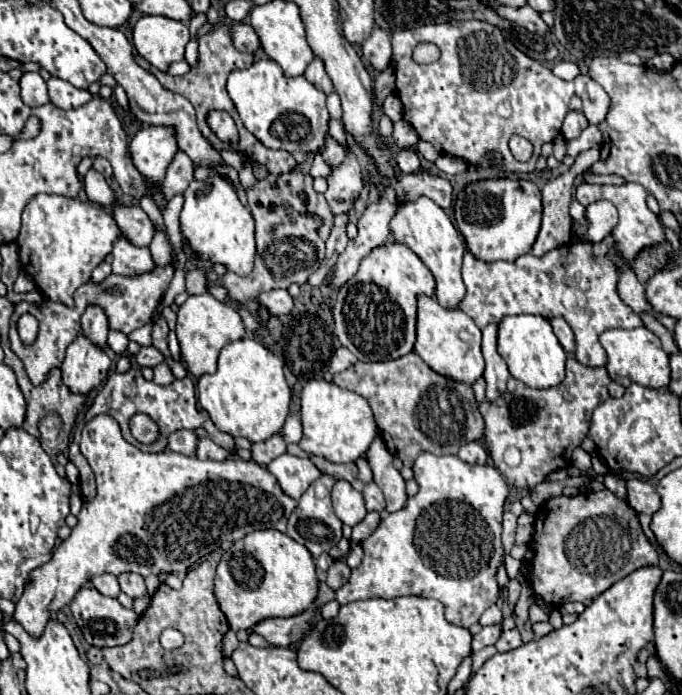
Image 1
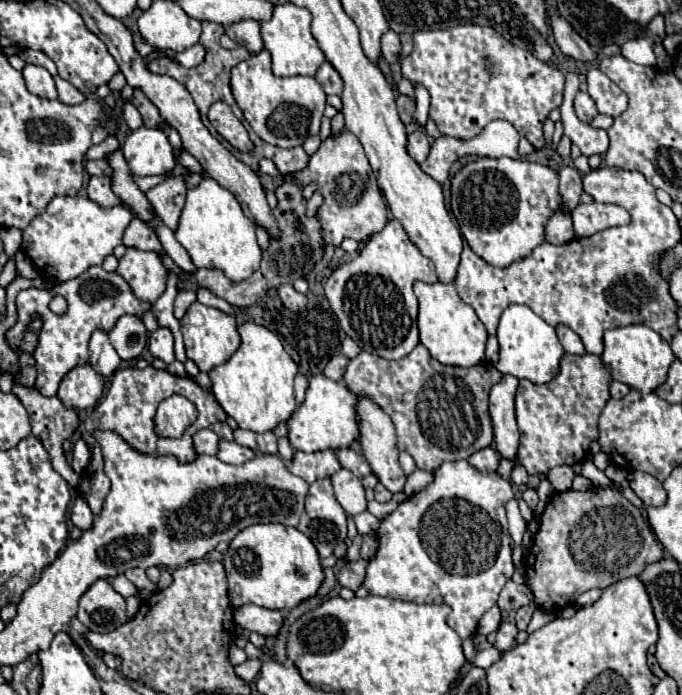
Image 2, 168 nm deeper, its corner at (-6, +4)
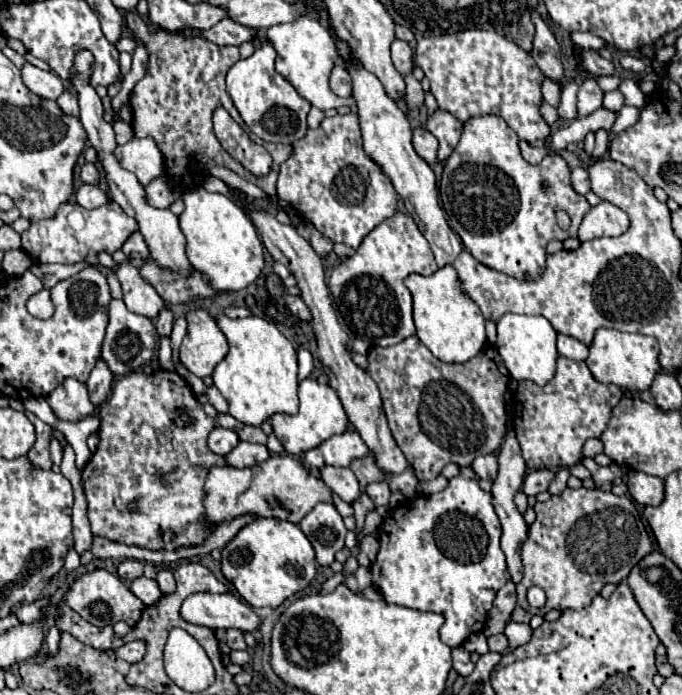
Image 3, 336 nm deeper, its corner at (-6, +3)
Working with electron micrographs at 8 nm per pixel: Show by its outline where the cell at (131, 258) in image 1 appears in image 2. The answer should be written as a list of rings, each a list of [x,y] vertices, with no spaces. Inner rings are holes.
[[[129,247],[119,259],[117,273],[131,285],[135,297],[155,303],[155,299],[165,291],[167,269],[161,257],[153,251],[139,251]]]

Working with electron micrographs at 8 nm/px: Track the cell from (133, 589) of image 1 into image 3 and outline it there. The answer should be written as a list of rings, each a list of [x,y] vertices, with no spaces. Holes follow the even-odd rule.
[[[123,560],[117,566],[117,574],[119,574],[119,578],[133,582],[135,578],[143,576],[143,562],[139,562],[139,560]]]

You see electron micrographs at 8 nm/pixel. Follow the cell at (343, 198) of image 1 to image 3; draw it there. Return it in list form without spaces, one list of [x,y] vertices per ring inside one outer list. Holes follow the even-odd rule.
[[[337,114],[333,118],[325,118],[319,128],[309,128],[303,140],[295,140],[293,154],[281,164],[277,196],[289,202],[301,214],[301,218],[305,222],[311,222],[325,238],[329,238],[331,242],[347,244],[351,248],[357,248],[365,234],[369,234],[377,224],[393,216],[399,204],[399,194],[395,192],[391,180],[387,180],[381,168],[363,152],[357,114]]]

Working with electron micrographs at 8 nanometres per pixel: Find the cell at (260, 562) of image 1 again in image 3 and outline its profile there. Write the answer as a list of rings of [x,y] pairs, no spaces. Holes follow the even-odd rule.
[[[259,518],[241,528],[223,548],[223,576],[235,586],[239,596],[253,608],[277,608],[289,596],[309,586],[317,572],[315,550],[297,524],[275,518]]]

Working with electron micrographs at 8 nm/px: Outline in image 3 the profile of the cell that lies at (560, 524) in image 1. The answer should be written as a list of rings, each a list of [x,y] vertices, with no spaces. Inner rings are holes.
[[[565,488],[563,494],[551,496],[547,502],[537,502],[535,506],[535,522],[527,528],[527,540],[521,546],[521,558],[523,558],[523,580],[517,584],[517,604],[525,608],[531,614],[545,616],[549,610],[581,610],[583,606],[591,604],[591,600],[601,592],[605,584],[619,584],[627,578],[631,568],[647,556],[653,546],[649,540],[649,534],[645,530],[645,524],[629,496],[615,496],[611,492],[601,492],[597,488]],[[539,586],[547,594],[547,604],[543,608],[531,608],[525,594],[527,588]]]

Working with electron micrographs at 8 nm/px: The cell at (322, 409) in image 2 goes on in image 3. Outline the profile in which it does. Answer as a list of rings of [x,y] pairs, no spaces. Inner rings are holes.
[[[305,378],[299,384],[299,412],[295,416],[275,414],[275,416],[271,416],[269,422],[273,426],[273,434],[283,444],[285,452],[291,456],[305,454],[311,448],[319,446],[321,442],[329,440],[331,436],[347,430],[347,414],[341,406],[341,400],[335,394],[335,390],[329,384],[321,384],[313,378]]]

